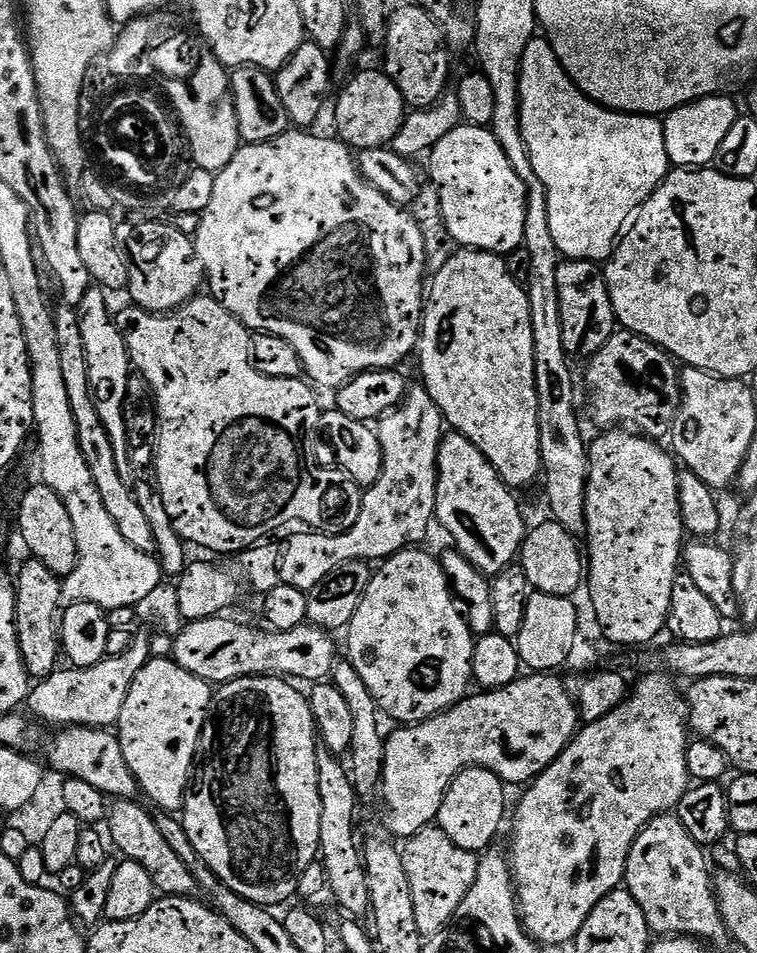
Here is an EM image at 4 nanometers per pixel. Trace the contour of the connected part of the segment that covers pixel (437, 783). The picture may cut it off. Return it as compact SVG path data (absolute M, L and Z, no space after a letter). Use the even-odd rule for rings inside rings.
M524 674L504 688L480 690L469 694L439 716L431 716L422 724L397 727L397 732L385 739L384 772L379 795L384 800L382 824L396 838L418 834L437 823L442 802L454 778L466 768L489 768L505 785L527 785L542 773L572 743L581 723L573 693L556 674Z

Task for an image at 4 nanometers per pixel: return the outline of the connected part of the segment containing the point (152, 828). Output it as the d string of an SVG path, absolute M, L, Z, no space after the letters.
M117 799L107 809L106 825L108 824L108 830L106 829L106 832L111 843L113 845L116 843L117 850L121 852L119 855L123 859L138 862L138 866L142 866L142 870L146 870L150 874L152 884L159 893L164 896L189 897L197 891L196 880L188 875L186 864L182 862L182 858L178 858L176 844L164 837L164 832L156 825L155 818L142 805L136 803L140 802L135 799Z

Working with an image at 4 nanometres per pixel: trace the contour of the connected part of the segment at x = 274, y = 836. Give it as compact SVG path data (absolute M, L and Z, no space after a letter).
M276 674L266 676L244 676L240 680L232 680L229 684L223 685L219 689L218 696L224 701L220 704L220 716L224 719L224 725L220 728L220 741L216 744L216 749L212 752L212 757L204 764L204 769L200 772L200 781L193 783L189 791L184 793L184 806L182 817L184 816L184 832L187 843L194 846L194 850L214 870L214 874L230 890L234 890L242 898L246 898L255 904L265 906L276 906L283 900L295 897L298 893L298 882L302 874L306 874L307 868L311 864L317 863L320 853L319 831L322 825L322 797L319 794L318 784L318 754L316 746L318 743L318 729L316 727L316 715L312 713L313 705L295 688L295 683L281 678Z

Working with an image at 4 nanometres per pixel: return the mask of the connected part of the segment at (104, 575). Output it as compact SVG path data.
M80 447L38 448L38 458L42 464L41 481L62 498L74 525L75 541L78 544L79 560L75 570L62 582L63 590L59 598L61 611L82 602L98 605L108 612L120 607L135 607L163 583L161 561L151 553L134 549L123 538L102 502L93 472Z

